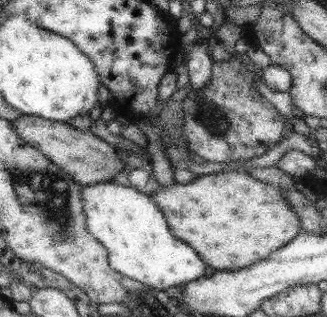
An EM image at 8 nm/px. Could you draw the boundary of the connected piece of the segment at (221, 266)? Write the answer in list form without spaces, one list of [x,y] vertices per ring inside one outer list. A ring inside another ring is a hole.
[[[225,171],[196,176],[186,184],[173,182],[166,187],[156,188],[150,198],[166,216],[171,234],[184,243],[196,247],[202,260],[213,271],[242,270],[260,260],[266,259],[274,251],[287,246],[300,232],[299,219],[289,208],[288,202],[271,184],[266,184],[244,172]]]

